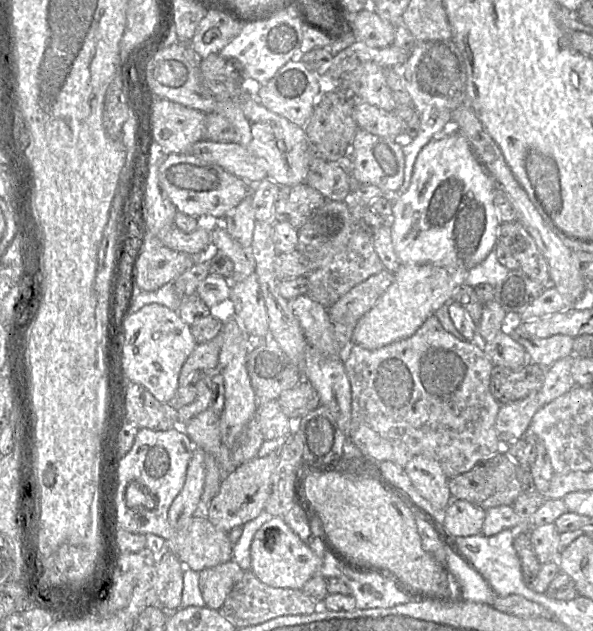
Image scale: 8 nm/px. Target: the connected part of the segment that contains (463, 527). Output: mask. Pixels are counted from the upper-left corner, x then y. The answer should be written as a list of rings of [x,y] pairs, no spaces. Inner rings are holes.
[[[452,499],[440,518],[451,538],[473,536],[482,533],[485,510],[468,501]]]

